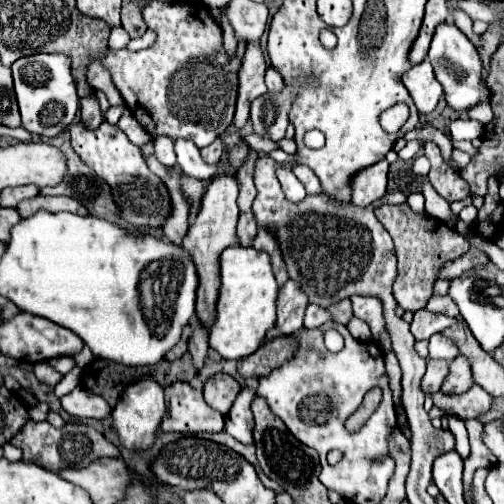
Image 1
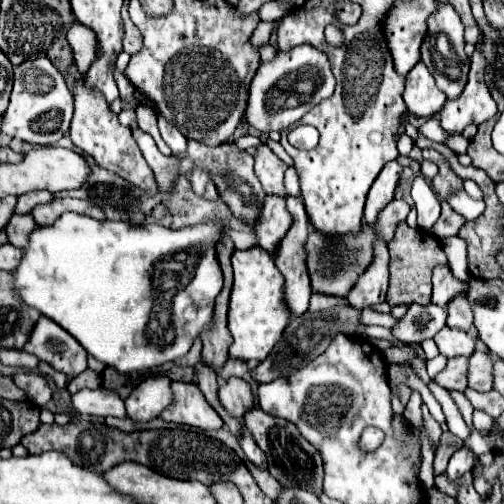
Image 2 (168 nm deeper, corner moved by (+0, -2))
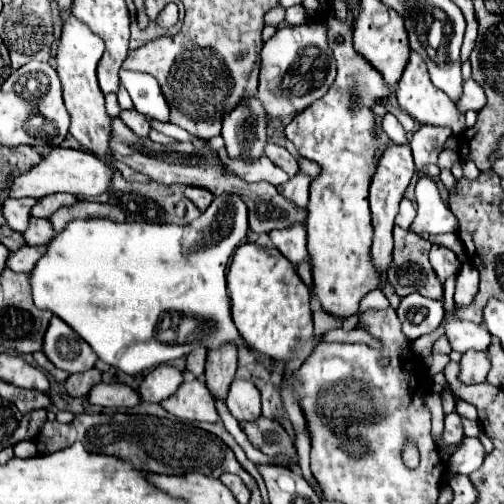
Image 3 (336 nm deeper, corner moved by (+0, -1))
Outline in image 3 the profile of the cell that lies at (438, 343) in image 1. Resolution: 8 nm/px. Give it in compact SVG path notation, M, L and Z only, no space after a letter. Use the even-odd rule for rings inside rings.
M453 275L443 285L443 289L445 289L445 295L443 295L445 337L449 339L449 345L453 351L459 351L459 353L465 353L471 349L485 351L485 347L489 347L489 343L491 343L491 335L489 335L489 331L485 331L485 325L475 325L471 321L461 321L455 317L455 311L453 311L455 281L456 275Z

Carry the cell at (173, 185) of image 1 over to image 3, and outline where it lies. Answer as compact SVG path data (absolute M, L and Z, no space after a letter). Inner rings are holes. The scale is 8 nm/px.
M135 109L129 111L121 111L121 121L139 137L149 137L149 119L141 113L137 113Z

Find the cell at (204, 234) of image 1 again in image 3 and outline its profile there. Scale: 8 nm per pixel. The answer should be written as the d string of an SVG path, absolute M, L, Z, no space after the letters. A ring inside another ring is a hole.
M225 343L219 349L209 349L205 361L205 377L209 391L225 399L235 369L237 369L237 347L233 343Z

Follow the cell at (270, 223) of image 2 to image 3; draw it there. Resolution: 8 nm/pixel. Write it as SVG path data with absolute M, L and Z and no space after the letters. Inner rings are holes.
M297 173L293 179L289 179L287 183L283 183L279 187L279 191L295 207L305 209L307 207L307 201L309 201L309 183L311 183L311 177L305 177L305 175Z

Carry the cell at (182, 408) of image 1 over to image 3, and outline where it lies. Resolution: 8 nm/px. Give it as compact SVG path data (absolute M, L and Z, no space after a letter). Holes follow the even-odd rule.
M191 381L191 383L181 383L175 395L169 399L161 401L161 407L169 411L171 415L187 421L207 421L215 423L219 421L219 415L215 411L213 395L201 381Z

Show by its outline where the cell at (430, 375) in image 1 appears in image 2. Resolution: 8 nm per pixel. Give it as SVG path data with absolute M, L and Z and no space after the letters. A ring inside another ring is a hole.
M465 356L451 358L445 370L435 376L435 382L447 390L463 392L467 388L467 366L469 366L469 358Z

